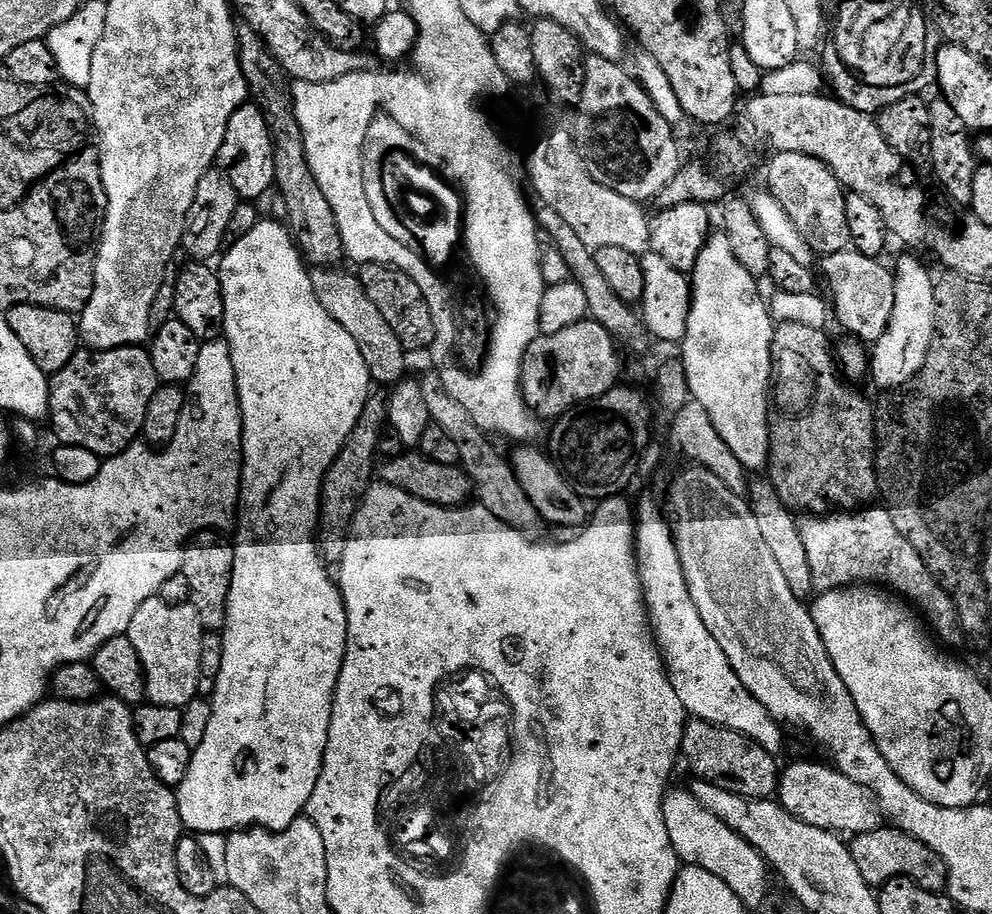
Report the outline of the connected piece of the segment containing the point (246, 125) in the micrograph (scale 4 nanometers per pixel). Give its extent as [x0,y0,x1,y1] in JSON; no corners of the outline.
[216,102,276,202]

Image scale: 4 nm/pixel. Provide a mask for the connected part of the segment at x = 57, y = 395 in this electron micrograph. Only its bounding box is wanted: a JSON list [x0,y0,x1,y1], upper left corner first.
[47,347,160,458]

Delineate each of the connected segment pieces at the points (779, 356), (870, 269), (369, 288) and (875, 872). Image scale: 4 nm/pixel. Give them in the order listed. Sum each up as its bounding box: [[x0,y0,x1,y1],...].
[[767,322,878,514],[820,248,895,344],[358,262,436,354],[850,826,948,894]]

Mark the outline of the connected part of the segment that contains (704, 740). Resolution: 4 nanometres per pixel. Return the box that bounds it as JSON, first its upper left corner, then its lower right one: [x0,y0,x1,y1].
[680,719,782,800]

